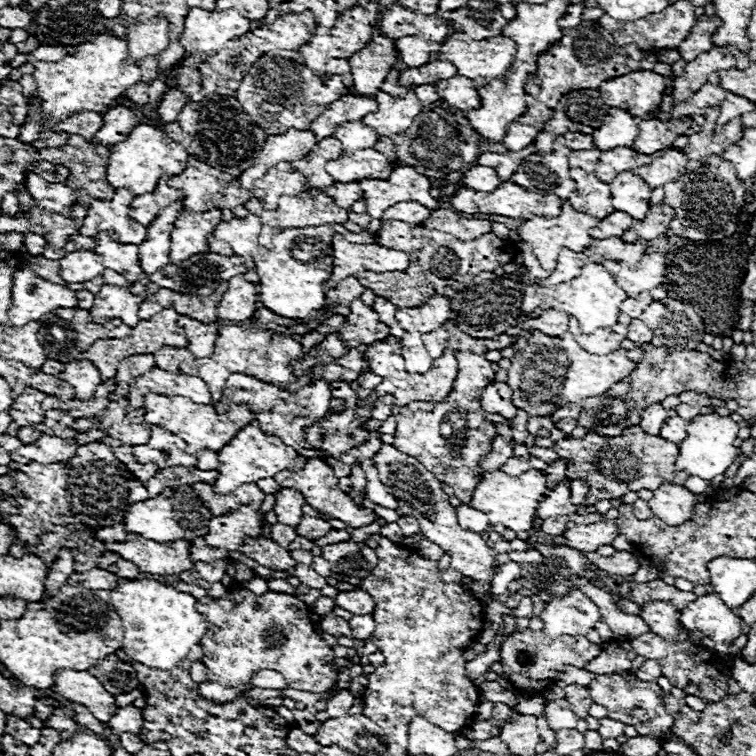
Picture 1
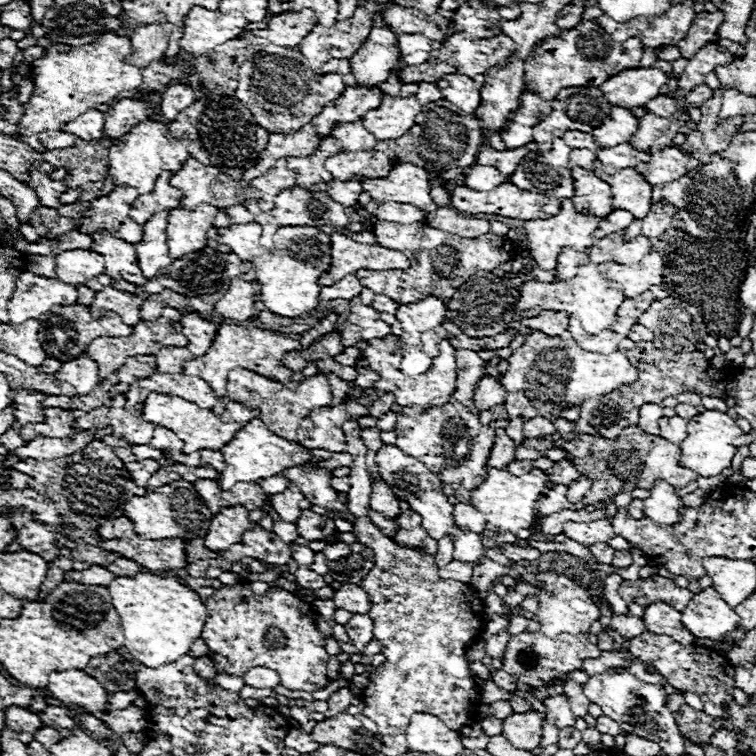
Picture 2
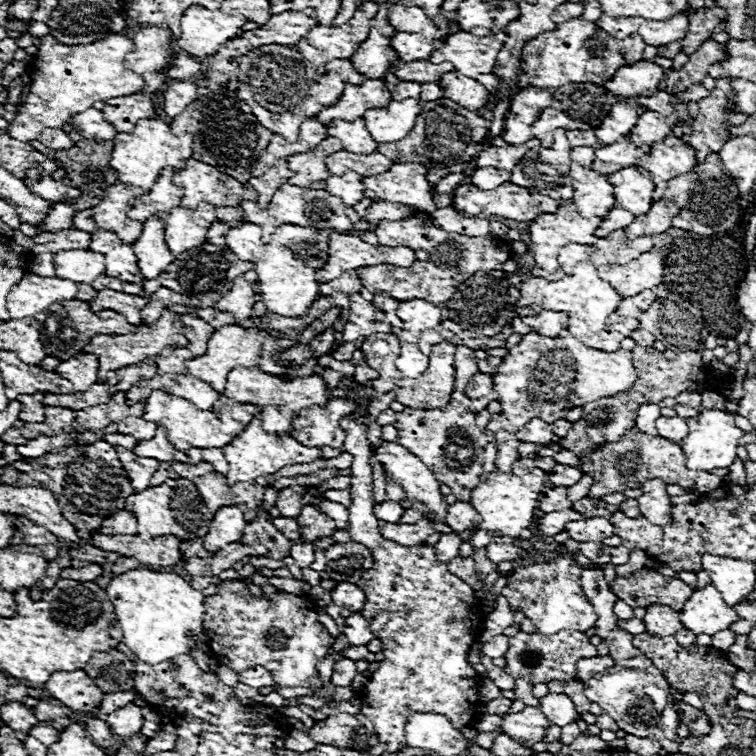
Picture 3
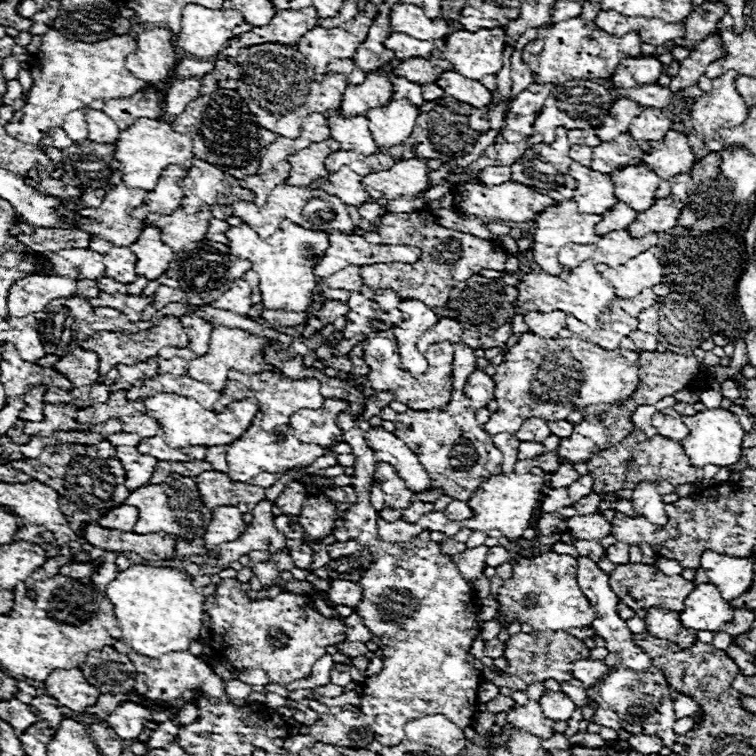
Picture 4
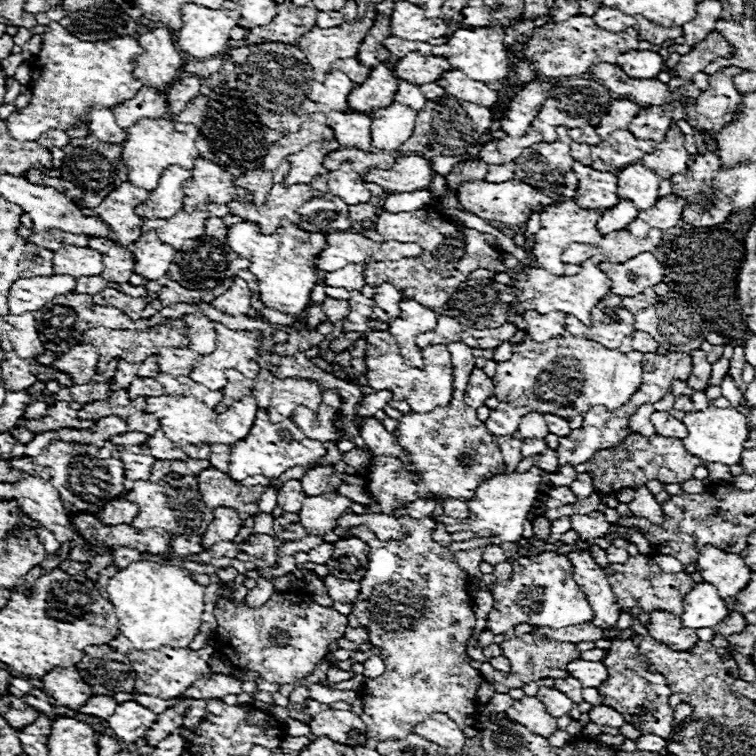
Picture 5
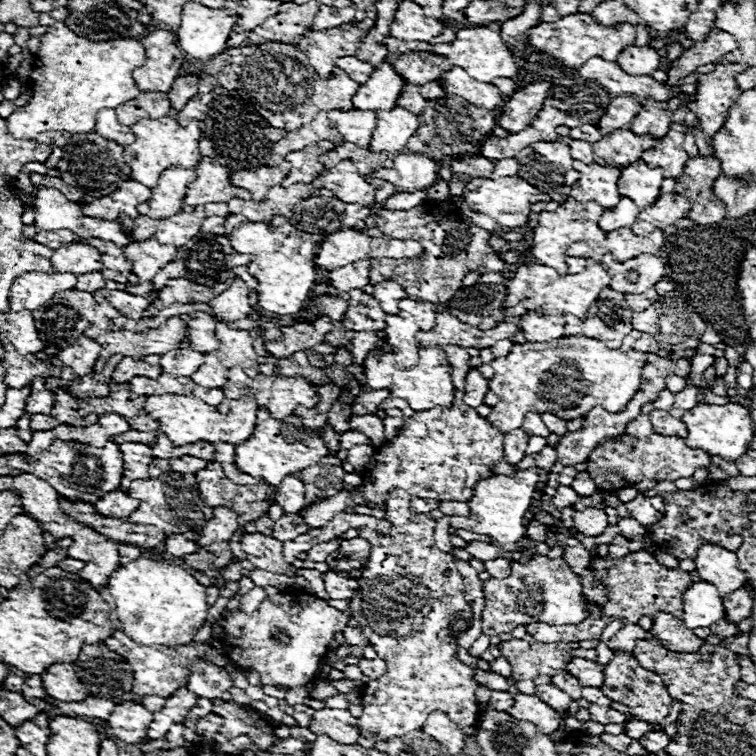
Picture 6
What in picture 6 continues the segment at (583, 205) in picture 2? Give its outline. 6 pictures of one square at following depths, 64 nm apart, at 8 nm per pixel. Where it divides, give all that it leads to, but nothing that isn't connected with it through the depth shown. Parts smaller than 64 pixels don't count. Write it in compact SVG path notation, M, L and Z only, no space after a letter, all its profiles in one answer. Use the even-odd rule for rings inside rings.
M574 162L574 170L580 172L580 180L576 184L576 188L582 190L582 194L572 194L578 202L596 202L602 208L614 208L614 204L618 204L620 194L618 194L618 178L620 178L620 170L612 168L612 166L598 166L598 164L582 164L582 162Z

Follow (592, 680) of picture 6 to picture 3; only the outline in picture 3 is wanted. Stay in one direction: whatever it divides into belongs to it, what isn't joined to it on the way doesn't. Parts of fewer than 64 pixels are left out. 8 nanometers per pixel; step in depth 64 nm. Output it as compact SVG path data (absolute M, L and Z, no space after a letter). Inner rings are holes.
M596 656L596 658L586 658L586 660L580 660L578 666L576 666L576 674L578 678L582 678L584 682L594 678L594 674L602 674L604 670L612 668L614 666L614 660L610 656Z

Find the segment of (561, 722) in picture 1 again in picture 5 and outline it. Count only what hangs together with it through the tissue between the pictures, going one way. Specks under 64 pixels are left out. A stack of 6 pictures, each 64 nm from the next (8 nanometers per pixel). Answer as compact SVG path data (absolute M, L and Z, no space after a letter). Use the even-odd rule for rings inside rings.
M542 686L538 690L538 698L542 700L544 708L550 710L550 716L554 716L554 718L560 718L560 716L570 714L570 710L574 706L574 702L564 692L560 692L556 688L544 688Z

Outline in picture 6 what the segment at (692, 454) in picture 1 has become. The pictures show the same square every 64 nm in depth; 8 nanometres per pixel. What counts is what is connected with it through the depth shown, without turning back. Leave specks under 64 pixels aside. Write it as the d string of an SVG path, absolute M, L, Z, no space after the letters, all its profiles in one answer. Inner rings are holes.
M734 402L724 404L724 406L698 404L696 408L686 410L680 420L688 428L686 446L694 450L696 448L704 450L708 452L708 456L720 456L722 460L730 460L730 462L736 462L748 450L748 442L754 438L754 422L750 420L748 408Z

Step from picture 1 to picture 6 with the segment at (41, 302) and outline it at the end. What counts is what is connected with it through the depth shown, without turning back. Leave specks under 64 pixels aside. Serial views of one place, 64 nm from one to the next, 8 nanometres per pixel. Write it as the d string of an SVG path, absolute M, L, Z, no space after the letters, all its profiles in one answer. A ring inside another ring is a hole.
M28 272L14 280L10 288L10 312L38 310L54 294L62 290L72 290L76 286L76 276L70 272Z

